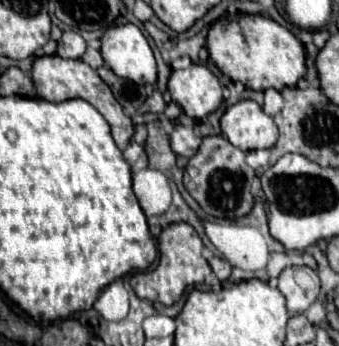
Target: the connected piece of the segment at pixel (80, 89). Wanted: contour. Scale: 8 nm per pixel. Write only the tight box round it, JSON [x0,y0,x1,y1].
[31,54,133,150]

